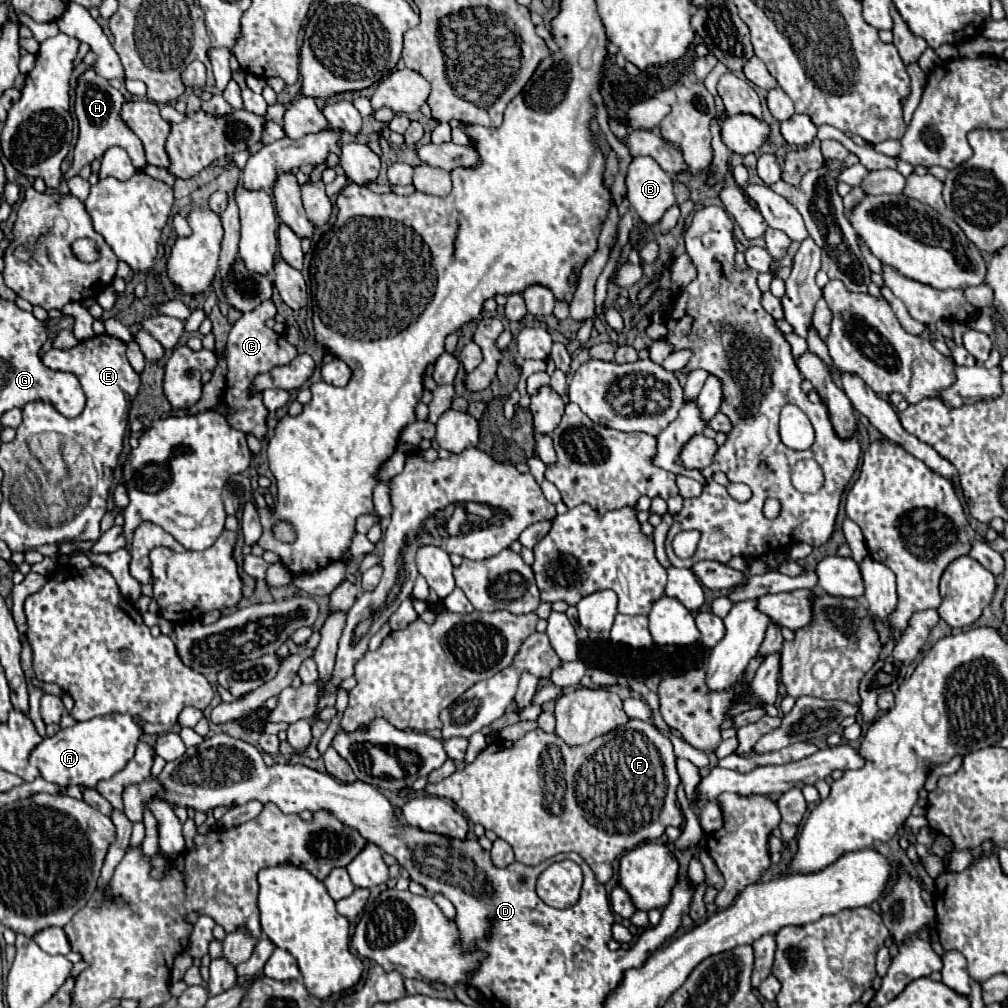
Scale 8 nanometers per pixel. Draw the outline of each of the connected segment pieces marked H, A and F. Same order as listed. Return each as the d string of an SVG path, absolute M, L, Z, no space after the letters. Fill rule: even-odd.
M89 67L85 73L79 75L77 87L75 87L75 115L77 115L77 121L79 121L79 139L77 139L77 145L75 145L73 165L63 175L63 179L69 179L69 177L77 175L83 165L93 163L95 159L101 159L103 153L113 145L119 145L119 147L127 149L127 153L133 159L133 165L137 167L137 171L141 171L147 165L145 153L143 153L143 147L141 147L141 139L137 139L137 135L133 135L133 131L129 131L127 123L121 119L123 103L125 103L125 99L121 95L121 91L113 89L107 79L97 75L95 67Z
M111 713L59 729L53 737L45 737L29 755L29 761L41 771L41 777L55 785L95 787L103 779L111 779L133 757L135 745L143 735L141 725L131 715Z
M629 719L625 725L619 725L617 729L593 739L591 743L587 745L579 745L579 747L571 747L567 743L563 743L563 739L557 735L557 733L545 733L541 731L539 727L529 731L525 737L517 739L517 741L505 741L505 739L499 739L491 745L487 745L487 749L483 749L473 763L467 763L461 771L455 771L451 777L439 781L439 783L429 783L425 787L425 793L427 795L435 795L435 797L443 797L443 799L449 799L453 801L459 809L463 809L463 813L473 821L473 823L481 823L485 825L485 829L491 829L497 833L497 837L505 839L513 851L515 851L515 859L523 865L539 865L541 861L557 855L557 853L569 853L569 851L575 851L579 853L587 865L593 869L595 873L595 879L599 883L607 883L613 875L613 861L627 849L633 849L637 847L639 843L643 841L653 841L653 839L659 839L665 829L669 825L675 825L675 827L681 827L685 817L677 805L677 787L679 787L679 775L677 775L677 769L675 769L675 755L673 755L673 745L671 741L661 735L657 731L657 727L649 721L641 721L641 719Z

